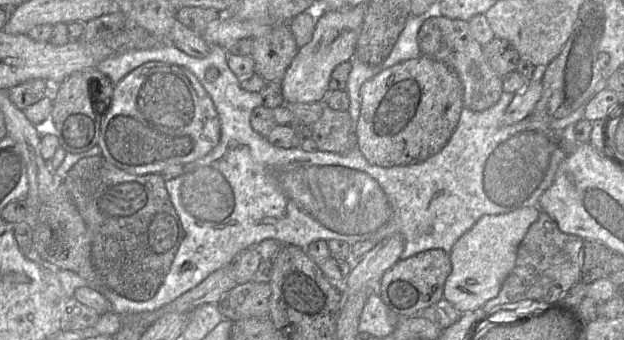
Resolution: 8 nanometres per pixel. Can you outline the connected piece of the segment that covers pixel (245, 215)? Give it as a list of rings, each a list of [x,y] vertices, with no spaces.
[[[162,44],[160,46],[155,46],[155,47],[150,48],[150,49],[126,49],[126,50],[119,51],[119,52],[117,52],[117,53],[109,56],[109,57],[105,58],[104,60],[102,60],[98,64],[98,66],[97,66],[98,70],[100,72],[102,72],[103,74],[105,74],[106,76],[108,76],[115,85],[117,83],[119,83],[123,78],[125,78],[134,69],[136,69],[136,68],[138,68],[138,67],[140,67],[140,66],[142,66],[142,65],[144,65],[144,64],[146,64],[148,62],[164,62],[164,63],[169,63],[169,64],[175,64],[175,65],[183,66],[183,67],[187,68],[188,70],[190,70],[198,78],[198,80],[200,81],[200,83],[203,85],[204,89],[210,95],[210,97],[211,97],[211,99],[212,99],[212,101],[214,103],[214,106],[215,106],[215,108],[217,110],[217,113],[219,115],[220,126],[221,126],[221,134],[220,134],[219,143],[208,154],[206,154],[205,156],[203,156],[201,158],[198,158],[198,159],[196,159],[196,160],[194,160],[192,162],[189,162],[189,163],[180,164],[180,165],[183,165],[183,173],[180,176],[176,177],[176,178],[167,180],[166,183],[165,183],[166,189],[167,189],[167,191],[169,193],[169,196],[170,196],[170,199],[171,199],[171,201],[172,201],[172,203],[173,203],[173,205],[174,205],[174,207],[175,207],[175,209],[176,209],[176,211],[177,211],[177,213],[178,213],[178,215],[180,217],[180,220],[181,220],[181,223],[182,223],[182,226],[183,226],[183,239],[182,239],[180,248],[176,252],[176,255],[174,257],[174,260],[173,260],[173,263],[172,263],[172,266],[171,266],[171,268],[169,270],[168,275],[165,277],[164,281],[160,285],[160,287],[159,287],[158,291],[156,292],[156,294],[151,299],[146,300],[146,301],[135,301],[135,300],[128,299],[126,297],[121,296],[120,294],[118,294],[117,292],[115,292],[112,289],[103,289],[103,291],[99,291],[101,294],[103,294],[108,299],[108,301],[111,304],[111,311],[113,311],[114,313],[126,314],[126,313],[139,313],[139,312],[146,312],[146,311],[157,310],[157,309],[163,307],[164,305],[166,305],[166,304],[174,301],[176,298],[178,298],[179,296],[181,296],[185,292],[187,292],[187,291],[193,289],[194,287],[196,287],[197,285],[199,285],[203,280],[205,280],[211,273],[213,273],[217,269],[219,269],[219,268],[221,268],[221,267],[223,267],[223,266],[225,266],[225,265],[227,265],[227,264],[229,264],[231,262],[233,262],[234,259],[236,258],[236,256],[242,250],[244,250],[246,248],[250,248],[250,247],[255,247],[256,245],[258,245],[259,243],[261,243],[265,239],[276,239],[280,243],[282,243],[282,245],[290,244],[290,245],[298,246],[300,248],[306,248],[307,249],[308,245],[311,242],[316,241],[316,240],[320,240],[320,239],[323,239],[323,240],[326,240],[326,241],[329,241],[331,239],[342,240],[342,241],[346,241],[346,242],[348,242],[349,244],[352,245],[352,244],[354,244],[356,242],[366,241],[366,240],[370,240],[370,241],[373,241],[373,242],[378,243],[378,242],[380,242],[380,241],[382,241],[382,240],[384,240],[384,239],[386,239],[388,237],[391,237],[393,235],[401,235],[403,237],[404,243],[405,243],[404,250],[403,250],[403,252],[400,255],[400,259],[402,259],[402,260],[405,260],[405,259],[410,258],[410,257],[412,257],[414,255],[417,255],[417,254],[419,254],[421,252],[424,252],[424,251],[427,251],[427,250],[432,250],[432,249],[442,249],[445,252],[450,253],[451,250],[452,250],[452,247],[454,246],[454,244],[456,243],[456,241],[462,235],[464,235],[467,231],[469,231],[482,216],[484,216],[484,215],[496,215],[496,214],[508,213],[508,212],[511,212],[513,210],[516,210],[516,209],[519,209],[519,208],[523,208],[523,207],[537,207],[540,197],[542,196],[542,194],[553,183],[553,180],[554,180],[554,177],[555,177],[555,174],[556,174],[556,171],[557,171],[559,165],[567,158],[567,156],[569,156],[572,152],[574,152],[575,149],[580,144],[577,141],[576,136],[575,136],[575,125],[576,125],[576,123],[579,120],[581,120],[581,119],[584,118],[584,109],[585,109],[585,106],[582,106],[582,107],[578,108],[576,111],[574,111],[573,113],[571,113],[569,116],[567,116],[567,117],[565,117],[563,119],[554,120],[551,123],[537,122],[537,121],[531,120],[531,117],[528,116],[526,119],[522,120],[521,122],[519,122],[517,124],[505,125],[504,124],[504,113],[505,113],[507,107],[509,106],[509,104],[514,99],[515,94],[509,93],[509,92],[504,92],[503,91],[503,93],[501,94],[501,97],[500,97],[499,101],[495,105],[493,105],[492,107],[490,107],[487,110],[476,112],[476,111],[472,111],[472,110],[470,110],[470,109],[468,109],[466,107],[463,107],[463,109],[461,111],[461,115],[460,115],[460,119],[459,119],[457,128],[454,131],[454,133],[453,133],[450,141],[448,142],[448,144],[438,154],[436,154],[436,155],[430,157],[429,159],[427,159],[426,161],[424,161],[422,163],[418,163],[418,164],[395,166],[395,167],[390,167],[390,168],[378,167],[378,166],[375,166],[375,165],[371,165],[366,160],[366,158],[364,157],[364,155],[361,153],[361,151],[358,148],[358,145],[357,145],[357,135],[356,135],[356,145],[352,148],[351,151],[349,151],[346,154],[338,154],[338,153],[325,152],[325,151],[319,151],[319,150],[316,151],[316,152],[307,152],[307,151],[304,151],[301,147],[299,147],[299,148],[282,148],[282,147],[276,147],[276,146],[272,145],[265,137],[263,137],[262,135],[260,135],[257,131],[255,131],[252,128],[251,123],[250,123],[251,113],[252,113],[252,111],[256,107],[262,105],[263,100],[262,100],[262,97],[261,97],[261,95],[260,95],[259,92],[250,92],[250,91],[246,91],[243,88],[241,88],[241,86],[240,86],[240,81],[241,80],[231,71],[231,69],[228,66],[228,63],[227,63],[228,55],[229,55],[228,51],[226,49],[224,49],[223,47],[219,46],[219,45],[211,45],[211,50],[210,50],[209,54],[205,58],[195,58],[195,57],[192,57],[192,56],[184,53],[183,51],[181,51],[174,44]]]

